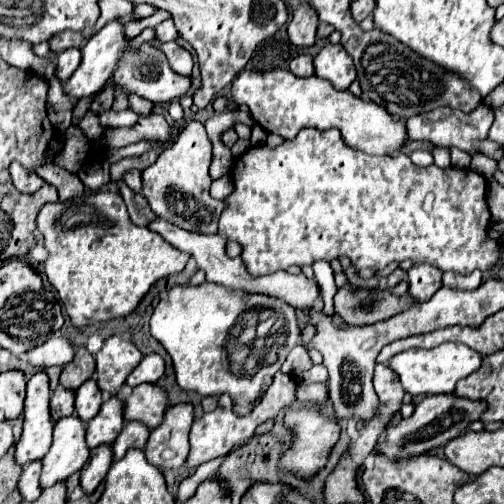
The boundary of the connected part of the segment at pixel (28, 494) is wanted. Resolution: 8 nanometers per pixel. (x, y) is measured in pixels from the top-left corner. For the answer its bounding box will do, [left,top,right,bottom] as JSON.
[18,460,42,500]

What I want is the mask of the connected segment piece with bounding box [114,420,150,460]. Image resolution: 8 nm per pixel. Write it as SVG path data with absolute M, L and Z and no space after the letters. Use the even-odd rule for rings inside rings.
M138 420L126 422L120 436L114 440L114 460L120 460L128 448L144 448L148 436L150 430L146 424L140 424Z

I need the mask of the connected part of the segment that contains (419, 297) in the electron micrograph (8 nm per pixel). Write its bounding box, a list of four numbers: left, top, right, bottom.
[408,264,442,302]

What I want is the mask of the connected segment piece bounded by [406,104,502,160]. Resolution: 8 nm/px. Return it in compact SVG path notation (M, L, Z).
M480 104L476 110L472 110L470 114L462 112L462 110L454 110L454 108L436 108L432 112L422 112L422 114L414 114L406 120L406 128L408 128L408 138L410 140L428 140L436 146L458 146L464 152L476 152L482 150L484 154L492 156L494 160L500 160L500 152L502 146L498 146L496 142L488 140L488 128L492 126L494 120L494 110L486 104Z

